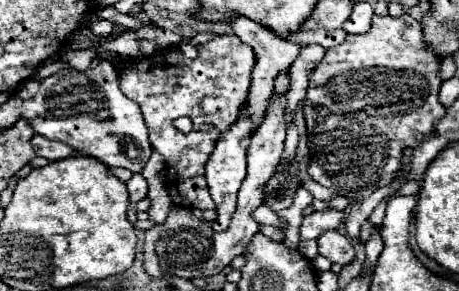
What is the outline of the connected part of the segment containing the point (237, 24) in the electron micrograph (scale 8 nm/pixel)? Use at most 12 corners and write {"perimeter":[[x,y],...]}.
{"perimeter":[[249,18],[231,22],[253,48],[249,92],[253,122],[263,110],[279,70],[287,70],[301,48],[277,38]]}

